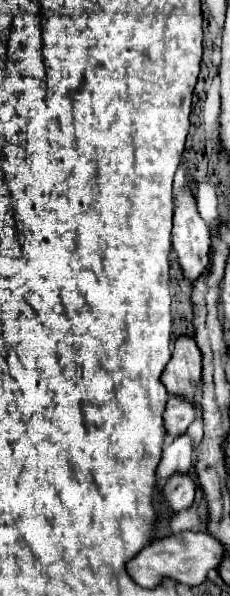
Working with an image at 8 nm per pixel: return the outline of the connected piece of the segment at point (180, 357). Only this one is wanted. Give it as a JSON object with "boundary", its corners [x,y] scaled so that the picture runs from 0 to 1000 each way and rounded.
{"boundary":[[[791,560],[765,567],[739,607],[704,624],[704,644],[739,661],[774,661],[843,671],[852,644],[878,631],[878,591],[843,567]]]}

